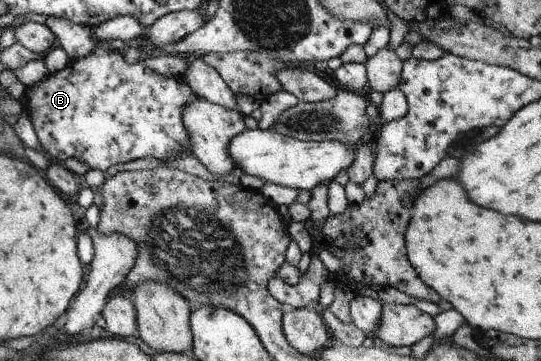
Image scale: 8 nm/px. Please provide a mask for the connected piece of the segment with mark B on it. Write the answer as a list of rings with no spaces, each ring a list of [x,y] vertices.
[[[96,48],[95,51],[87,57],[71,61],[60,72],[50,74],[50,76],[42,83],[36,84],[34,87],[28,88],[28,93],[23,99],[23,105],[28,107],[30,116],[32,117],[35,132],[39,138],[43,152],[50,154],[52,161],[63,163],[68,158],[75,158],[80,162],[85,162],[91,169],[98,169],[104,172],[110,166],[116,164],[126,164],[131,160],[138,160],[145,156],[154,156],[158,160],[170,160],[178,156],[184,157],[184,154],[191,154],[191,140],[188,130],[186,130],[183,122],[184,110],[187,106],[197,99],[197,95],[186,82],[180,84],[180,80],[174,77],[165,77],[143,65],[142,61],[137,64],[129,64],[119,52],[108,52],[102,48]]]

